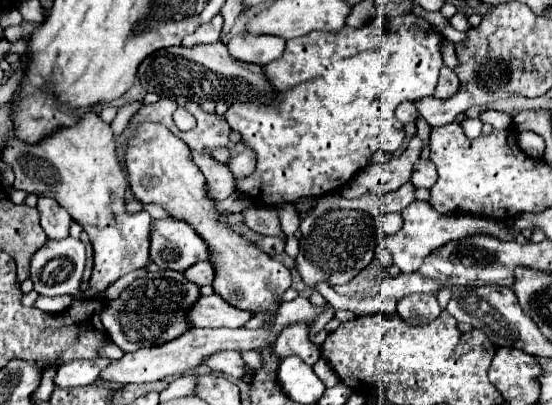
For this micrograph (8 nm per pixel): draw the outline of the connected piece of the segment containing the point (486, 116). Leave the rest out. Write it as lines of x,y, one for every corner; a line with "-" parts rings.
494,109
484,111
482,117
480,117
480,121
482,121
482,123
490,123
494,129
500,129
500,131
512,125
512,117
510,117
510,115
500,113
500,111
494,111

